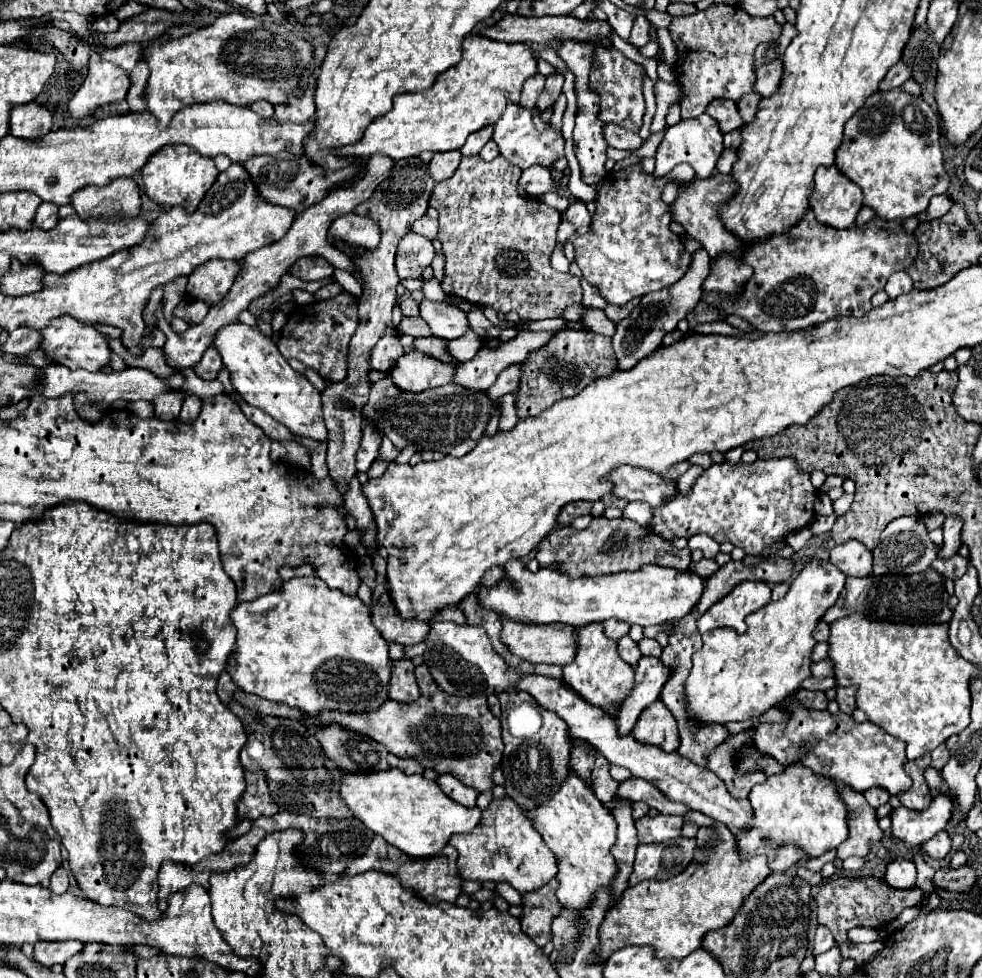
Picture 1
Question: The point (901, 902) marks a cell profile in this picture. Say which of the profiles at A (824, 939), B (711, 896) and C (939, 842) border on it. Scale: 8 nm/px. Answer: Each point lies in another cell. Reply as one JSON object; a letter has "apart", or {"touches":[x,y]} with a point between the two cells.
{"A":{"touches":[830,931]},"B":"apart","C":"apart"}

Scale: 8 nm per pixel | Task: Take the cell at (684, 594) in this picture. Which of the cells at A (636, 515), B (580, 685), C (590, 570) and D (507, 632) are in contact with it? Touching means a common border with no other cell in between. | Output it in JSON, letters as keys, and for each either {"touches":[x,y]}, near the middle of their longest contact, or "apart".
{"A":"apart","B":{"touches":[588,623]},"C":{"touches":[613,572]},"D":{"touches":[536,624]}}

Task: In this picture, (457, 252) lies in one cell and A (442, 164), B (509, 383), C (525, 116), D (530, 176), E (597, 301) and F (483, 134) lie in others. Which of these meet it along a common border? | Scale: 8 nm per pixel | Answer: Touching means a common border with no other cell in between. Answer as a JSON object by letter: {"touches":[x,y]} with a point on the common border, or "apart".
{"A":{"touches":[453,174]},"B":"apart","C":{"touches":[509,162]},"D":{"touches":[519,177]},"E":{"touches":[582,290]},"F":{"touches":[469,156]}}

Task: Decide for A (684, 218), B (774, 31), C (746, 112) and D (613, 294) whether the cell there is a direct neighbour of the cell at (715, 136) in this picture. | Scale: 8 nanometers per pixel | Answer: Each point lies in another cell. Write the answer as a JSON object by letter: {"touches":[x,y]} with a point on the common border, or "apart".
{"A":{"touches":[706,177]},"B":{"touches":[695,116]},"C":"apart","D":{"touches":[674,167]}}

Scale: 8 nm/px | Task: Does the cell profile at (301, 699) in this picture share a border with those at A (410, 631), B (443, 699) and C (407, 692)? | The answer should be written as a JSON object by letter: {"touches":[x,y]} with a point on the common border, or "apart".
{"A":{"touches":[375,626]},"B":{"touches":[348,712]},"C":{"touches":[389,679]}}

